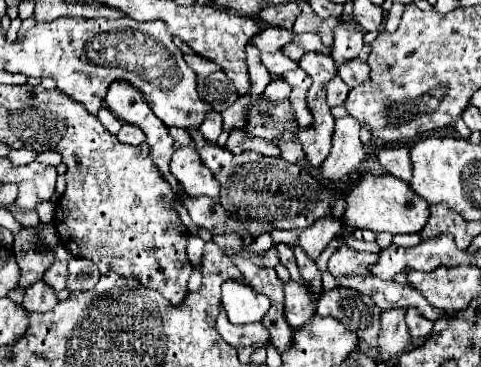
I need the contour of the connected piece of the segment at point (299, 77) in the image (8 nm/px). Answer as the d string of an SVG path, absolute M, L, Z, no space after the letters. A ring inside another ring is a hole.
M302 68L290 70L290 72L282 74L282 76L292 86L290 102L292 102L292 108L294 108L294 116L296 116L300 128L308 128L308 124L312 124L312 114L308 112L308 104L306 104L304 96L306 96L312 80L310 80L310 76Z

